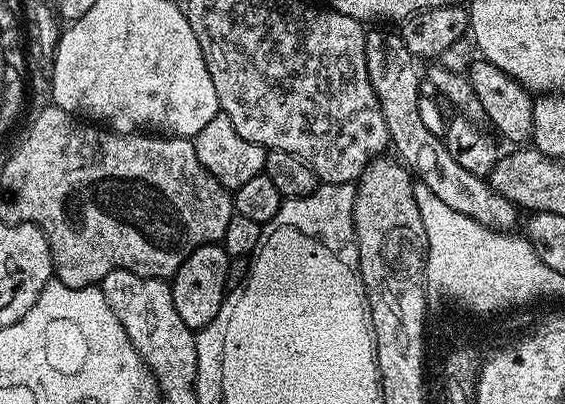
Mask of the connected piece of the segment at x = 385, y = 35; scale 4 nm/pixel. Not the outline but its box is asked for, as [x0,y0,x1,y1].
[365,29,521,233]

